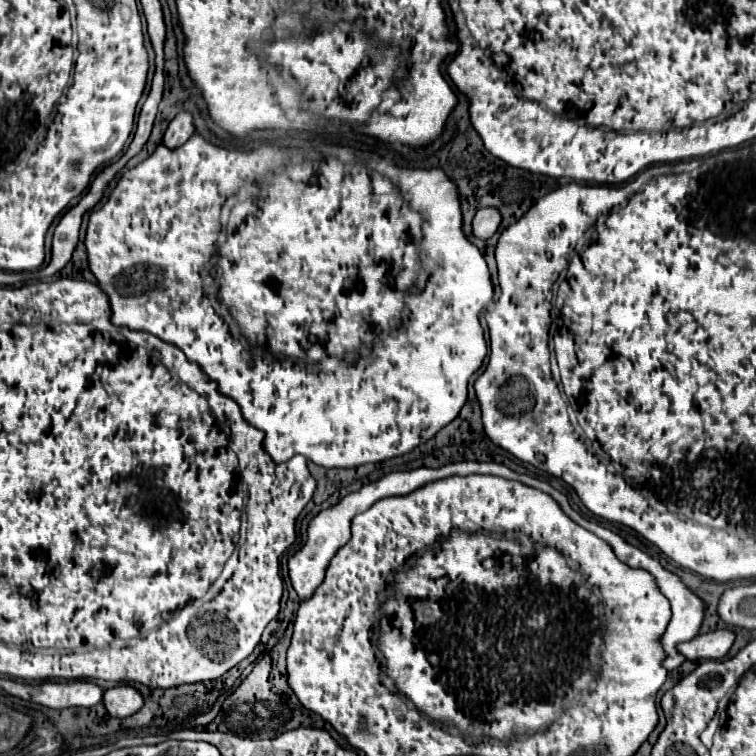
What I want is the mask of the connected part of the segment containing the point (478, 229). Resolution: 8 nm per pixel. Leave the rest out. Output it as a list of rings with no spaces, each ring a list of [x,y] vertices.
[[[494,207],[478,209],[472,219],[472,235],[478,239],[488,239],[496,233],[498,225],[500,225],[498,209],[494,209]]]

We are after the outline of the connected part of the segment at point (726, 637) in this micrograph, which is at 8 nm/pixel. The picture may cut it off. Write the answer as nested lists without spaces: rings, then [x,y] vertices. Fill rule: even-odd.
[[[718,629],[706,635],[698,635],[692,641],[680,643],[676,649],[688,661],[702,661],[702,659],[722,659],[734,643],[734,633],[730,629]]]

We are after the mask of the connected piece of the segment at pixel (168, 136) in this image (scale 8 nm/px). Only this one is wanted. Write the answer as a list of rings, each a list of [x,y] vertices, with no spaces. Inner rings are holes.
[[[180,113],[166,129],[162,145],[166,145],[168,149],[176,149],[182,143],[186,143],[190,137],[194,135],[194,123],[192,123],[192,115],[190,113]]]

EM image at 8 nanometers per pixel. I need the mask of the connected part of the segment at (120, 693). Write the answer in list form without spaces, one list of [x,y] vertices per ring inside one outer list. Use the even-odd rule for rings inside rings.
[[[118,685],[104,691],[102,701],[112,717],[130,717],[144,705],[142,695],[132,685]]]

